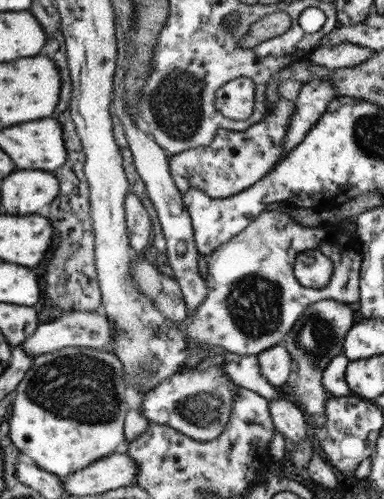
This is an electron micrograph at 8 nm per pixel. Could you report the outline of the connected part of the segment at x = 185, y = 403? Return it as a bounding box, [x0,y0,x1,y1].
[140,365,240,440]

